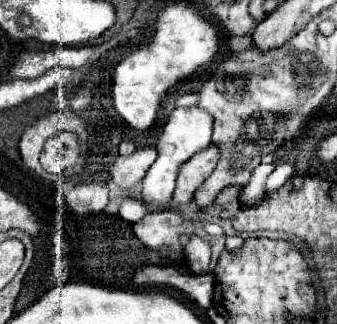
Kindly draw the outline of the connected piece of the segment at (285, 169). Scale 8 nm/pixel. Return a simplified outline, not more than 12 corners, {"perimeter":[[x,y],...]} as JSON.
{"perimeter":[[293,164],[279,166],[269,174],[265,192],[277,190],[294,176]]}

